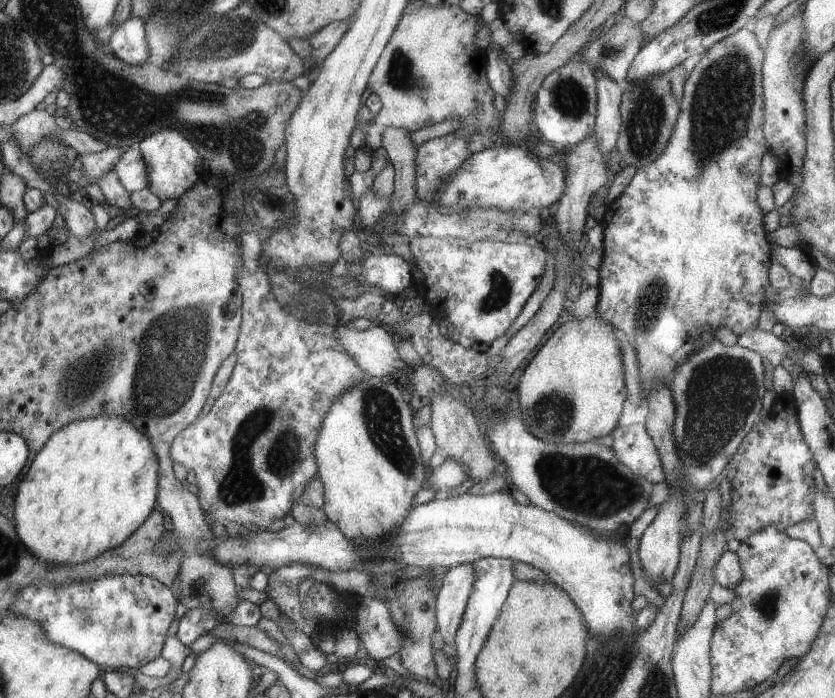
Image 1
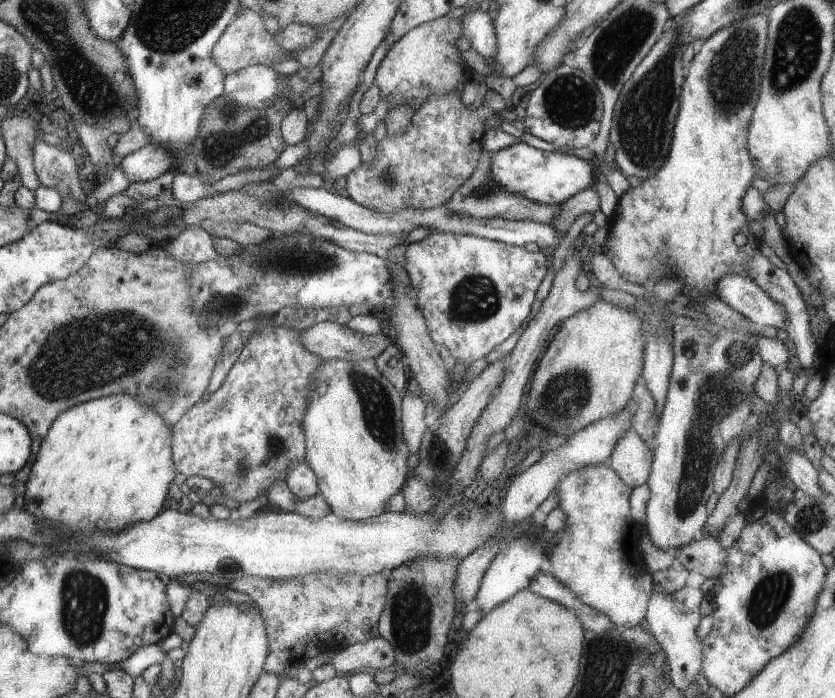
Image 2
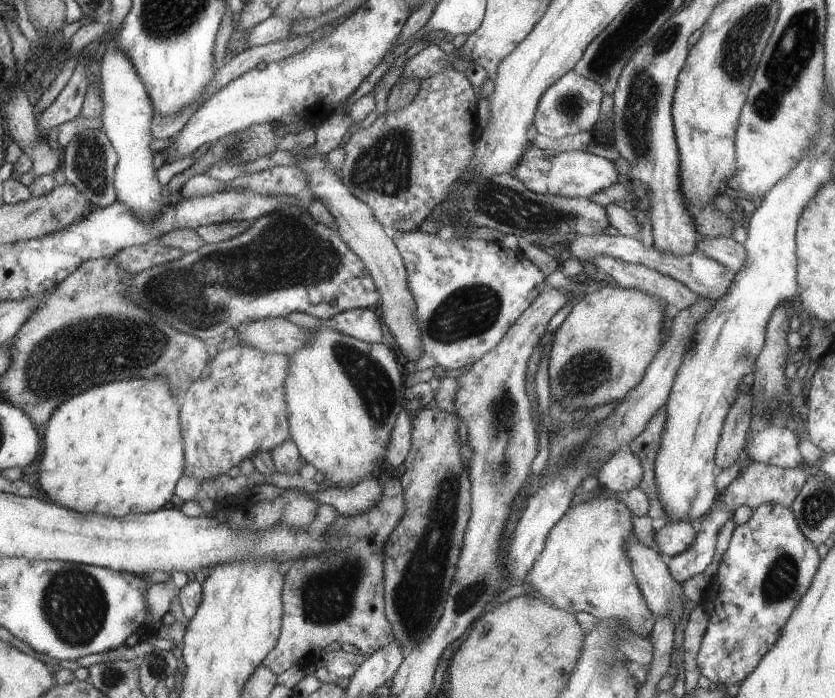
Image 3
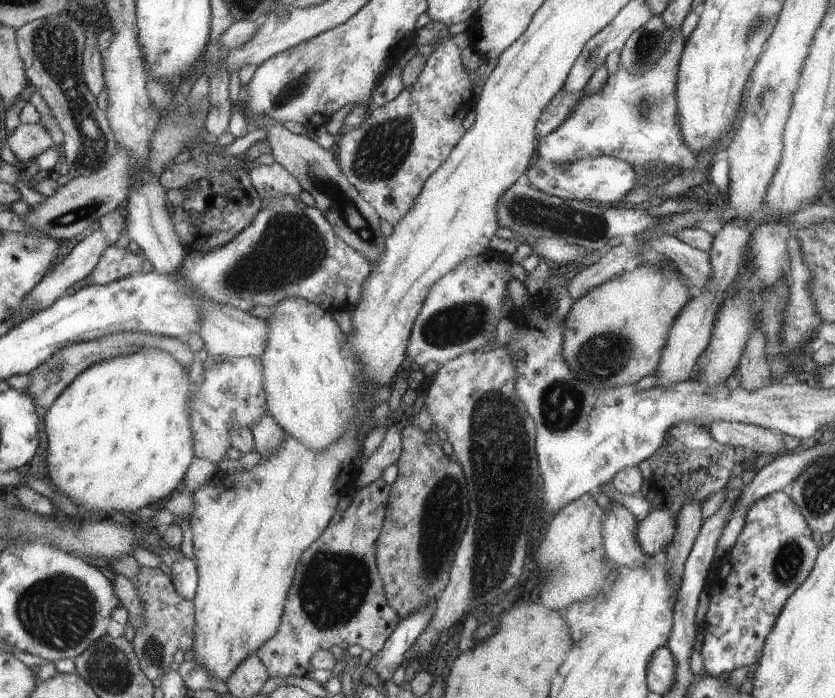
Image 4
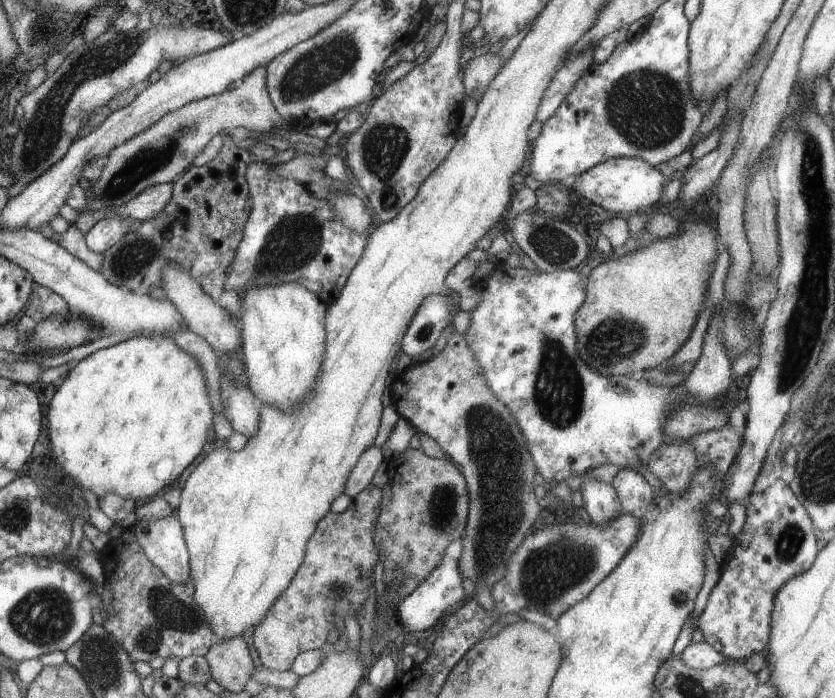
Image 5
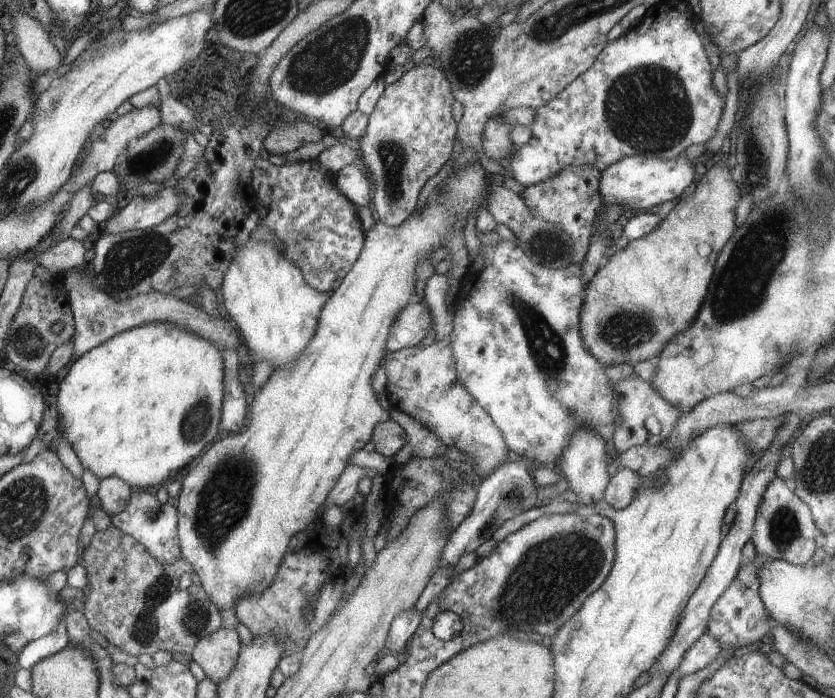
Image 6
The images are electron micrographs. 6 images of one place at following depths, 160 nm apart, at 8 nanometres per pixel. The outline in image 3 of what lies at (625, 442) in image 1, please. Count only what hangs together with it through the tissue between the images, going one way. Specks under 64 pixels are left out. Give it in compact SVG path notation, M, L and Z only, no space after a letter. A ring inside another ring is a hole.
M629 448L616 451L597 472L602 488L624 492L639 486L643 477L640 459Z

